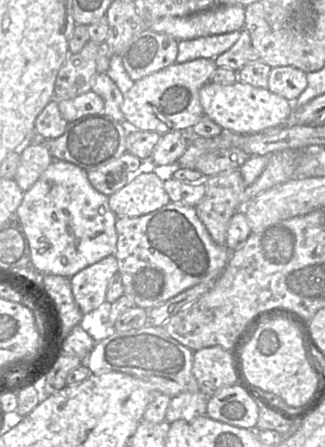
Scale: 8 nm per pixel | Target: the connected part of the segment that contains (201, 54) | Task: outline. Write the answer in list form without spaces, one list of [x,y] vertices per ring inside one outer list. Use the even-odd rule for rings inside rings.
[[[241,30],[224,34],[202,36],[188,40],[178,40],[177,63],[196,58],[214,59],[229,50],[241,36]]]

